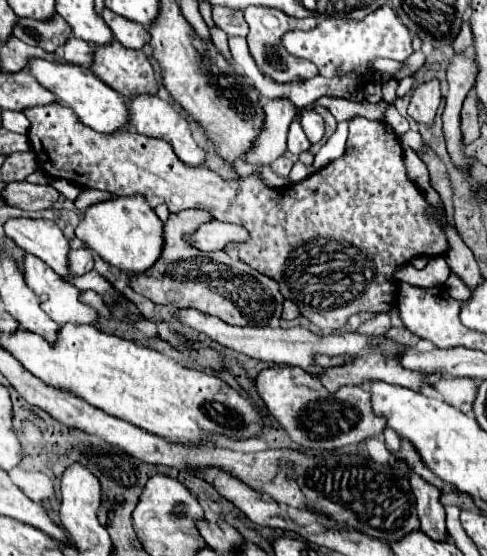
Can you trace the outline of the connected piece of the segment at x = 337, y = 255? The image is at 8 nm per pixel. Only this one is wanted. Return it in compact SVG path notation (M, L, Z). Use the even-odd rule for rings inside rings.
M53 102L51 106L35 106L33 110L23 110L25 116L29 118L31 122L31 128L29 128L29 142L31 142L31 148L33 152L37 154L37 160L39 160L39 166L45 174L53 176L53 178L65 178L69 182L73 182L75 186L81 186L81 188L97 188L97 190L107 190L107 192L113 192L117 196L135 196L135 194L141 194L147 198L149 206L155 208L157 204L165 202L169 206L169 212L181 212L181 210L187 210L187 208L201 208L201 210L207 210L215 220L221 220L221 222L231 222L231 224L239 224L239 226L245 226L251 234L251 238L245 242L245 244L229 244L225 250L231 250L231 248L237 248L239 250L239 258L243 262L247 262L253 270L269 276L269 278L275 278L281 286L281 294L295 302L299 308L301 308L301 314L305 318L309 318L315 326L319 326L323 332L335 332L339 328L343 328L343 324L349 320L351 314L357 314L357 312L387 312L393 304L395 304L395 294L397 294L397 288L399 288L399 282L393 278L393 270L401 264L409 264L413 258L417 256L441 256L445 254L447 250L447 238L443 234L443 230L439 228L439 222L435 222L435 212L431 210L431 206L425 202L425 198L421 196L421 192L415 188L415 184L407 178L407 172L405 172L405 164L403 164L403 158L401 158L401 142L399 138L395 138L395 132L383 124L383 122L371 122L363 116L353 116L349 118L349 140L347 140L347 148L351 148L351 154L345 154L341 156L339 160L333 160L331 164L327 164L325 168L313 172L311 176L307 176L305 180L297 182L297 184L289 184L285 188L269 188L265 184L265 180L261 178L259 172L253 172L249 174L247 178L241 178L241 180L223 180L221 176L217 176L215 172L211 172L209 168L205 166L183 166L183 162L179 162L179 158L175 158L171 146L167 146L167 142L159 140L159 138L147 138L147 136L141 136L137 132L129 132L127 128L123 130L117 130L115 134L99 134L95 130L91 130L89 126L85 126L71 108L59 104L59 102Z

